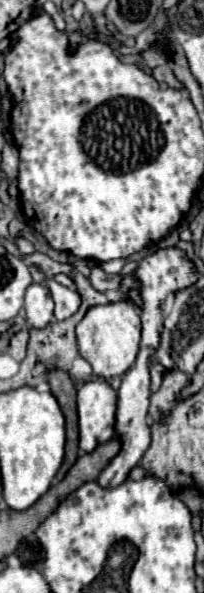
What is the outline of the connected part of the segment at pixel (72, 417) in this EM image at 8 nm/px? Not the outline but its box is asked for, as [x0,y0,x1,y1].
[47,370,79,474]

